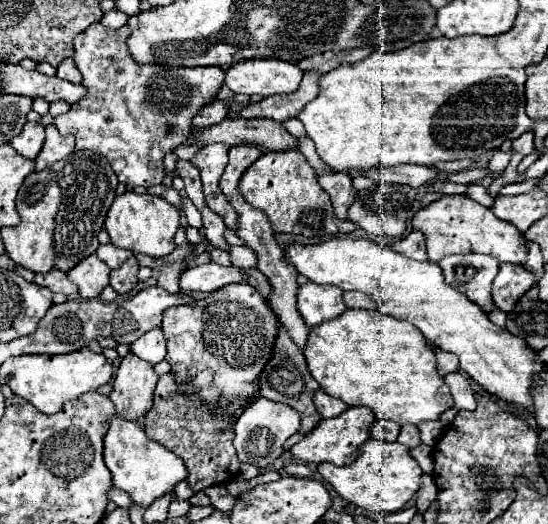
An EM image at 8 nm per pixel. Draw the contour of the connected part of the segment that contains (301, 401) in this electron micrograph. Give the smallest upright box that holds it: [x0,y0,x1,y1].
[260,327,320,433]

